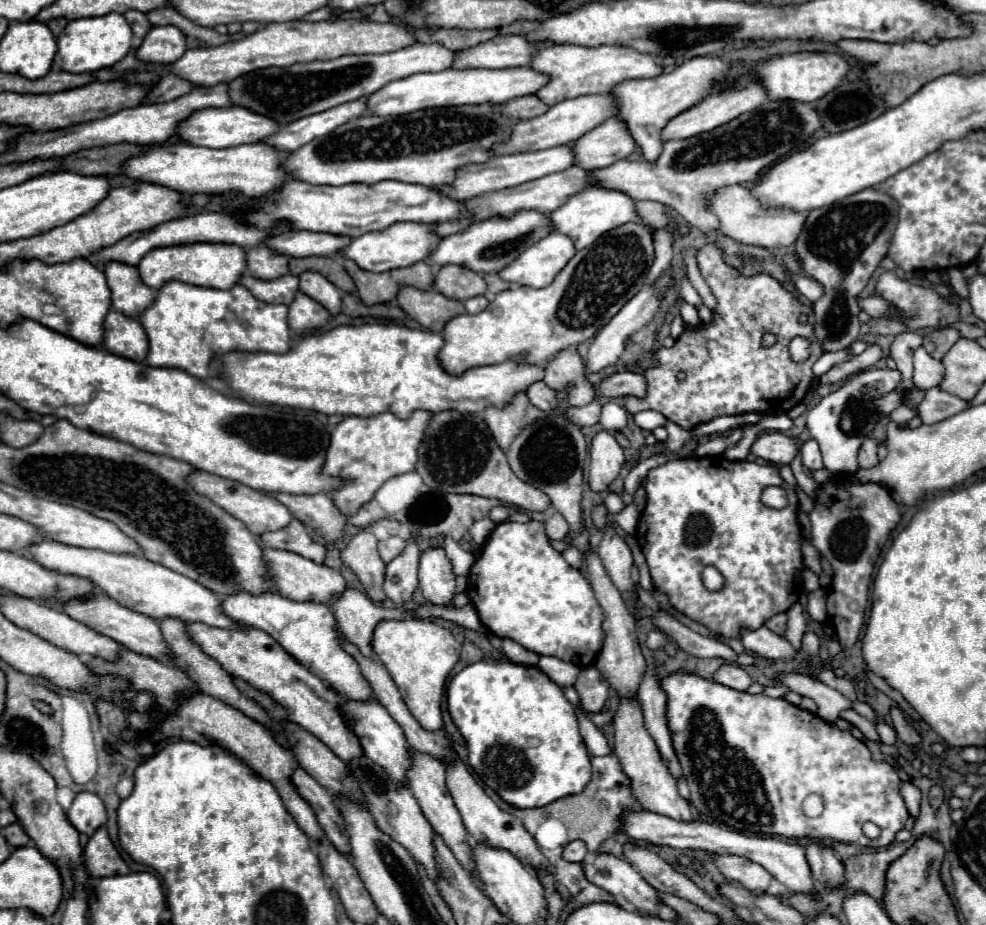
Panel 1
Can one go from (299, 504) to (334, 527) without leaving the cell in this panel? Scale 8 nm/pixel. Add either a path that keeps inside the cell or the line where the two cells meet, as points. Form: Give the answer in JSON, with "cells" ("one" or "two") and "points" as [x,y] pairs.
{"cells":"one","points":[[316,512]]}

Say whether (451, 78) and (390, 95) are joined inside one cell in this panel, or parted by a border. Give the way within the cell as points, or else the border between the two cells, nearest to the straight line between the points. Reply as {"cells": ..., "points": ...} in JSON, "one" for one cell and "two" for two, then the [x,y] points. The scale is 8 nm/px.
{"cells":"one","points":[[420,82]]}

